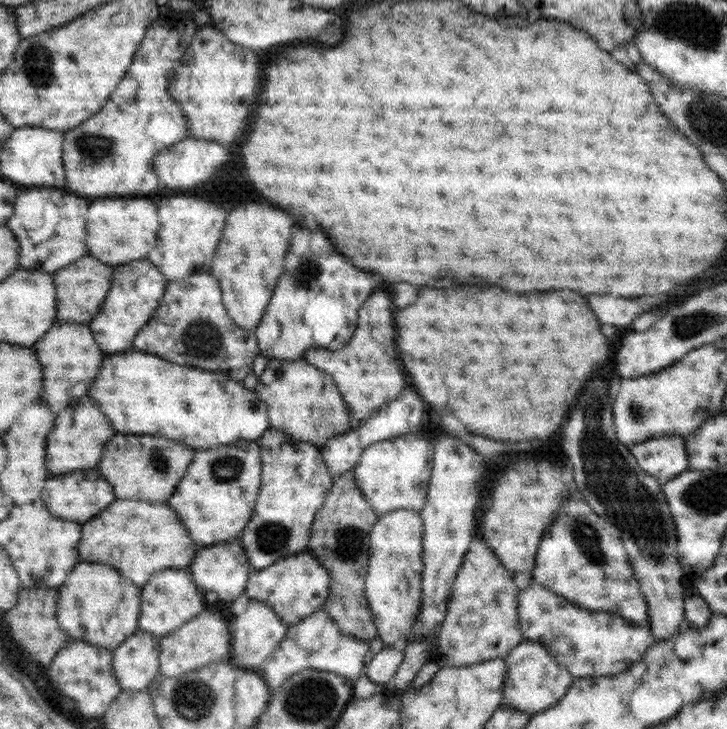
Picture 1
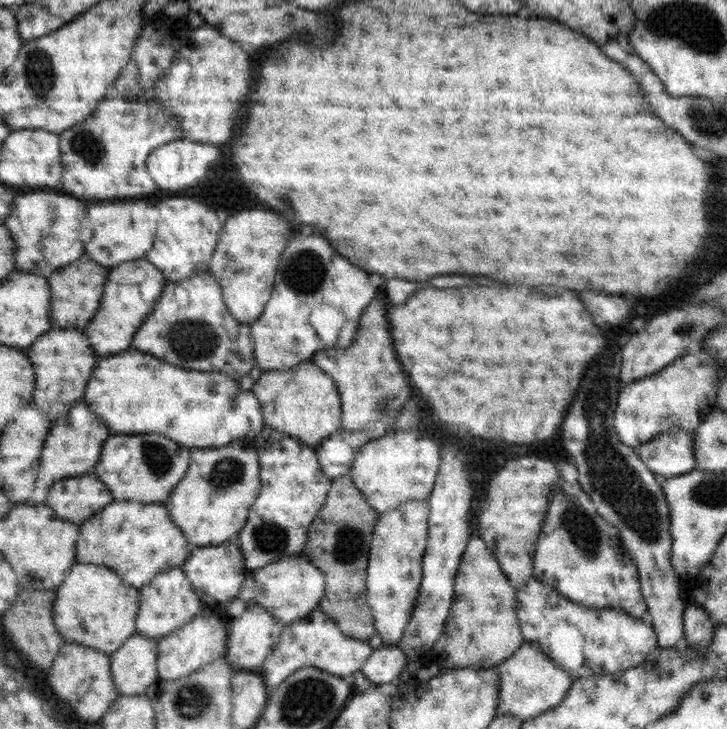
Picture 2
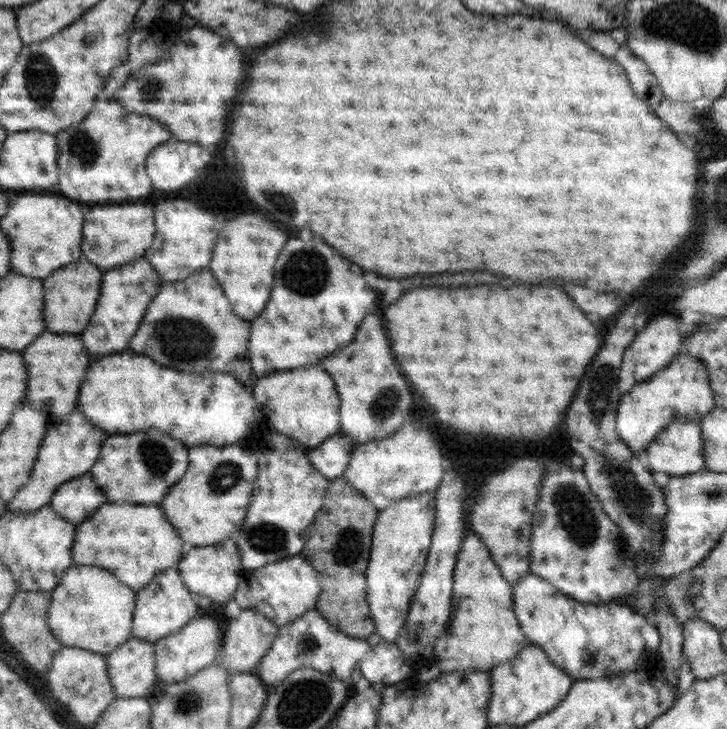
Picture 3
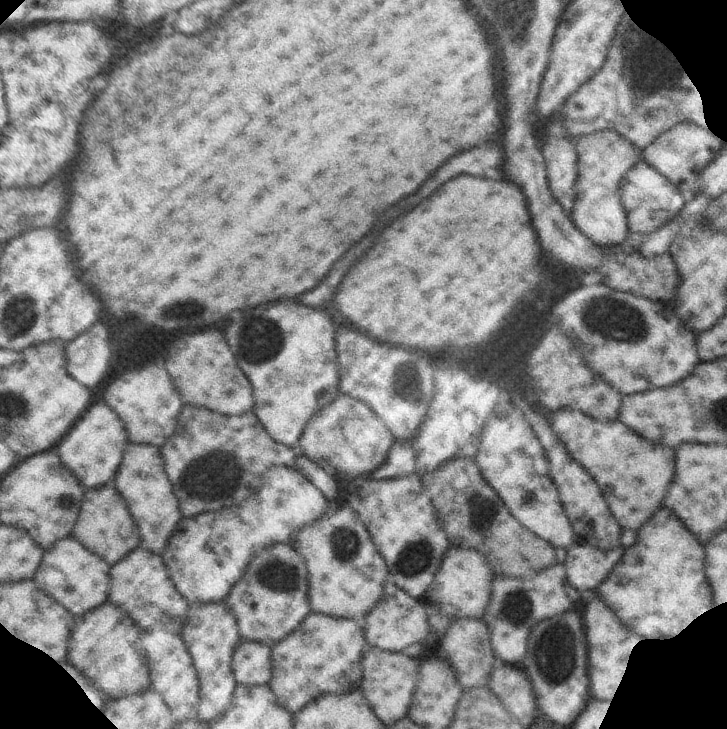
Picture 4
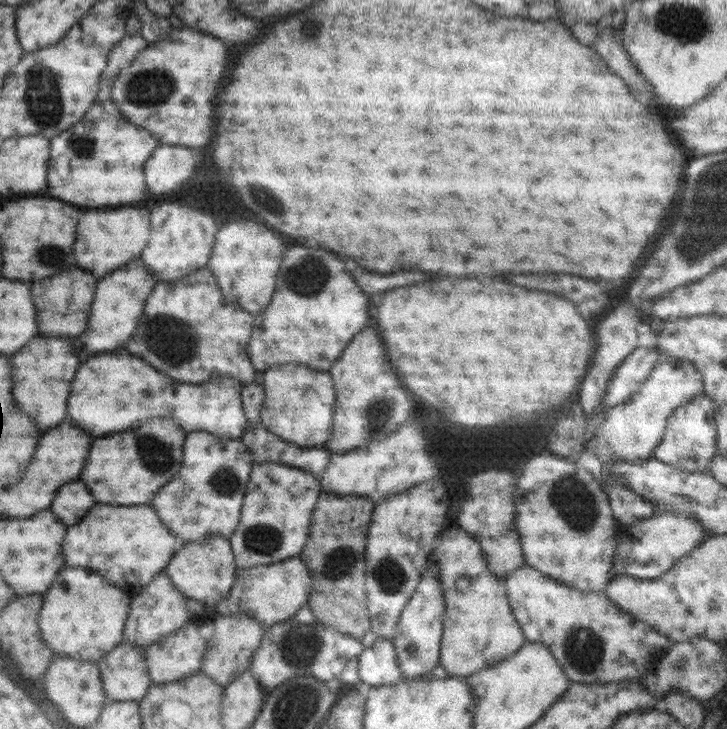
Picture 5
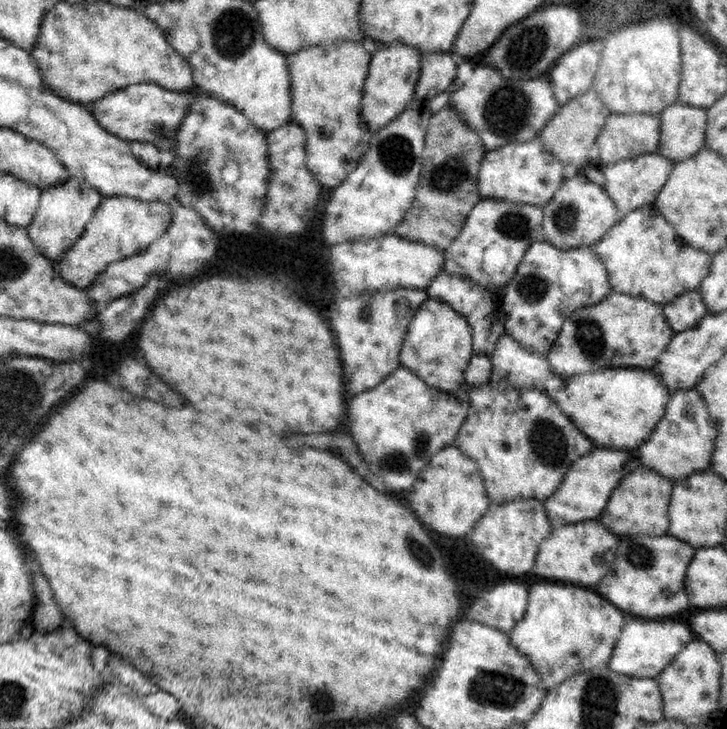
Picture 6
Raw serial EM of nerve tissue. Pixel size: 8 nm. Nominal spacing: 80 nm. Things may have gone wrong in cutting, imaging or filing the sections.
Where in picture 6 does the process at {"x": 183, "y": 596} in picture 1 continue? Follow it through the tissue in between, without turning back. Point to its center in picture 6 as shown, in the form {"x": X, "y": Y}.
{"x": 633, "y": 183}

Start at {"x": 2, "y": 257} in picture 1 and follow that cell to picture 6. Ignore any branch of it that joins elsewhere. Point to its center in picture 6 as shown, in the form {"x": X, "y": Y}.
{"x": 714, "y": 579}

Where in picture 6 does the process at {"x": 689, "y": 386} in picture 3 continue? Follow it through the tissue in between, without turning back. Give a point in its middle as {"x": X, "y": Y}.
{"x": 122, "y": 226}

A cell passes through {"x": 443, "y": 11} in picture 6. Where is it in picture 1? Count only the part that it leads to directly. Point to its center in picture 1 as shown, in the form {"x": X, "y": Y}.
{"x": 441, "y": 723}

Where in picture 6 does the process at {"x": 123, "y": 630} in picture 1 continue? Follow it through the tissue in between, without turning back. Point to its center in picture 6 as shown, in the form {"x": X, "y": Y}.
{"x": 705, "y": 198}

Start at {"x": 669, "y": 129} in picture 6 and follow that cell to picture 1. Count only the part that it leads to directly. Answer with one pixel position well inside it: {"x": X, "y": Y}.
{"x": 135, "y": 663}

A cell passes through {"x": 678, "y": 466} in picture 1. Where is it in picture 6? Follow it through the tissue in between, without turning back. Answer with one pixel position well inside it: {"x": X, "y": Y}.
{"x": 65, "y": 212}

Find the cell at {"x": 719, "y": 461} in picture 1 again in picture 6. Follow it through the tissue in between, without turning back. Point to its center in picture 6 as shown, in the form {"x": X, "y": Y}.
{"x": 16, "y": 201}

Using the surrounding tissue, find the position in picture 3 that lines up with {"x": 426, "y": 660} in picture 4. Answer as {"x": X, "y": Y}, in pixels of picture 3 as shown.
{"x": 202, "y": 620}

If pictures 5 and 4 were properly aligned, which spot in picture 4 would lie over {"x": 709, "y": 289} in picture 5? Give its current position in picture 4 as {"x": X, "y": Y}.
{"x": 558, "y": 69}

